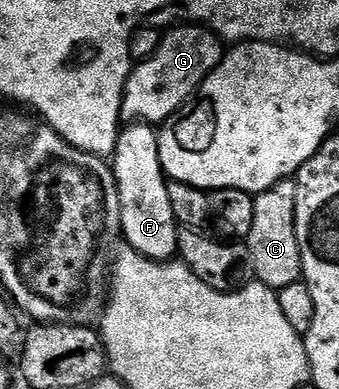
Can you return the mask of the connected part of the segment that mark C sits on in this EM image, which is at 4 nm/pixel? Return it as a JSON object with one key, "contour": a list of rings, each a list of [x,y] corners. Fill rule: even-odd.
{"contour":[[[289,178],[280,180],[270,190],[259,193],[254,199],[254,226],[246,237],[246,260],[252,263],[252,272],[259,283],[279,290],[301,283],[304,267],[296,233],[296,182]]]}

